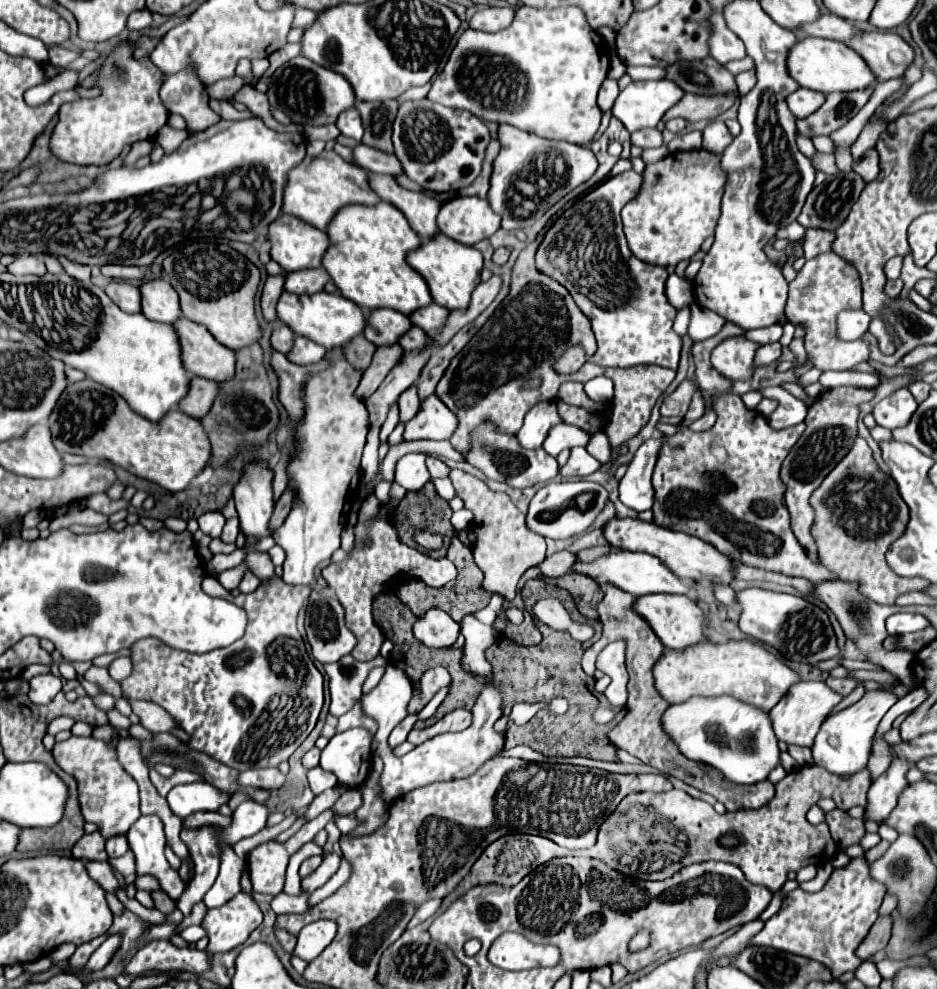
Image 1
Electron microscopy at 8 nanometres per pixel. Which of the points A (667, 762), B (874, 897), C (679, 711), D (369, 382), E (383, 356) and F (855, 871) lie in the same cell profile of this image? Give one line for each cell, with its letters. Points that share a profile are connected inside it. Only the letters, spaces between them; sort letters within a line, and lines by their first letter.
A
B F
C
D E

